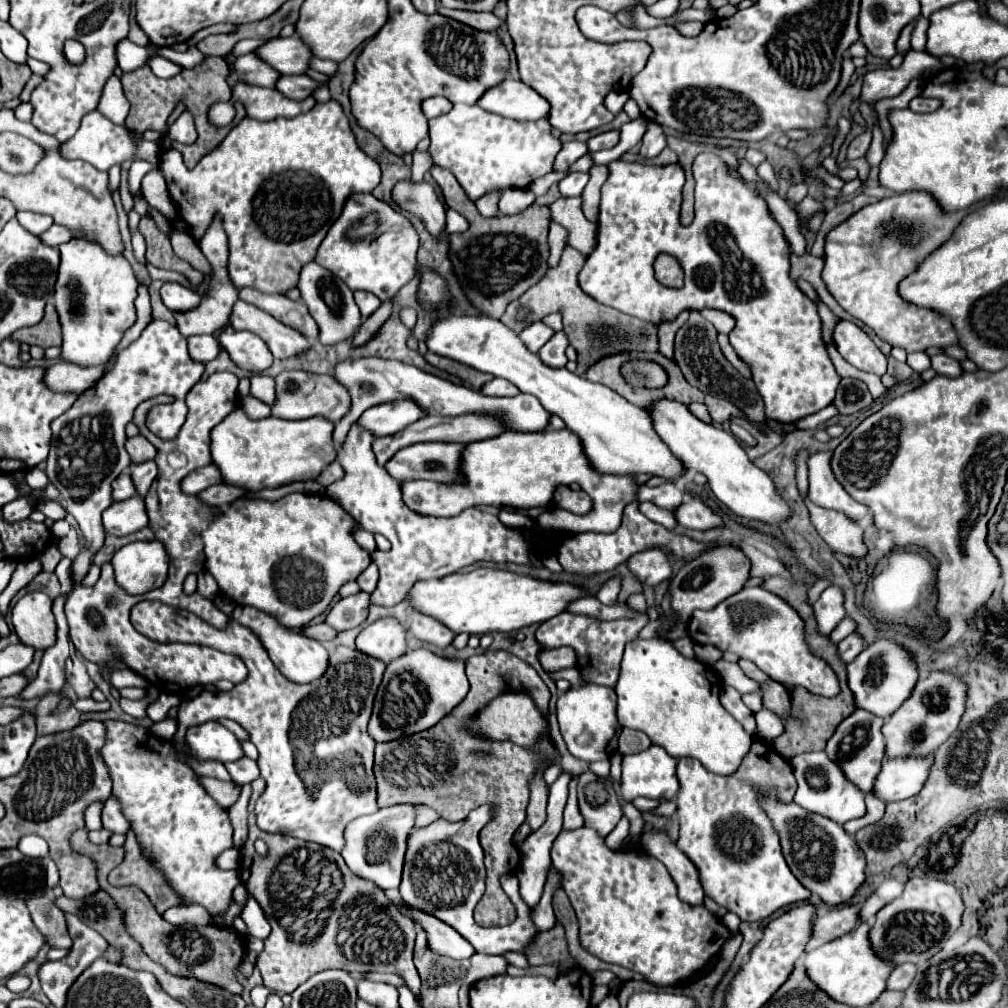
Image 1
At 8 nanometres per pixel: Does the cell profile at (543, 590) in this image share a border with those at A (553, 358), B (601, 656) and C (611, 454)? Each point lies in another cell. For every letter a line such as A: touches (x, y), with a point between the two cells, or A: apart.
A: apart
B: touches (553, 617)
C: apart

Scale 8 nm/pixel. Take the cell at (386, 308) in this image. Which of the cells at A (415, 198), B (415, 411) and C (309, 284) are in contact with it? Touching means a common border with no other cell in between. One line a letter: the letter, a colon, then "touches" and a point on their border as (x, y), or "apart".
A: apart
B: apart
C: touches (356, 331)

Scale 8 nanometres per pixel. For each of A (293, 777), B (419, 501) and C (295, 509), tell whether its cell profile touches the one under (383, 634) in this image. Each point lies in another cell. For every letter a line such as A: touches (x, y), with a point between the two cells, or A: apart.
A: touches (370, 656)
B: apart
C: apart

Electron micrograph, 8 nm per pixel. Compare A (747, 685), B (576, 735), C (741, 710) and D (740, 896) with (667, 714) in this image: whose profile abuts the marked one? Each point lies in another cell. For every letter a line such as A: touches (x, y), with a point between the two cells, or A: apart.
A: touches (719, 675)
B: touches (615, 708)
C: touches (730, 713)
D: touches (713, 771)

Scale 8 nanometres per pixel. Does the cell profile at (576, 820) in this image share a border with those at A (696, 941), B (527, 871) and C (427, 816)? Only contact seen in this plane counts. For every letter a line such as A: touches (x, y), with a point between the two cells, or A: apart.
A: touches (572, 829)
B: touches (565, 803)
C: apart

